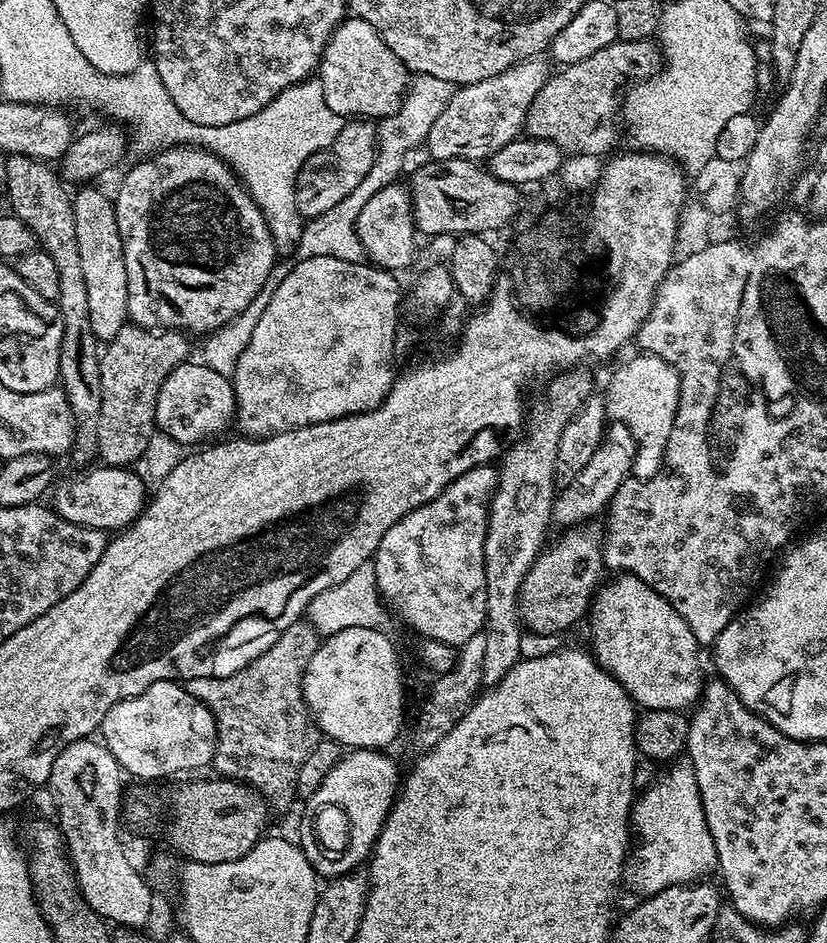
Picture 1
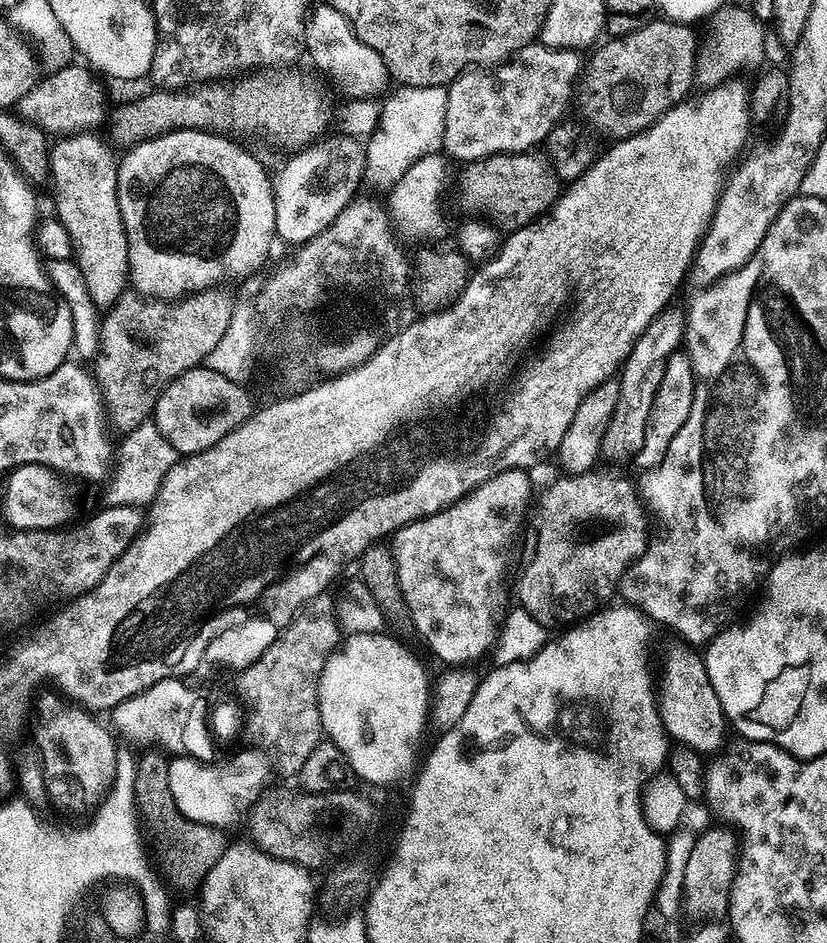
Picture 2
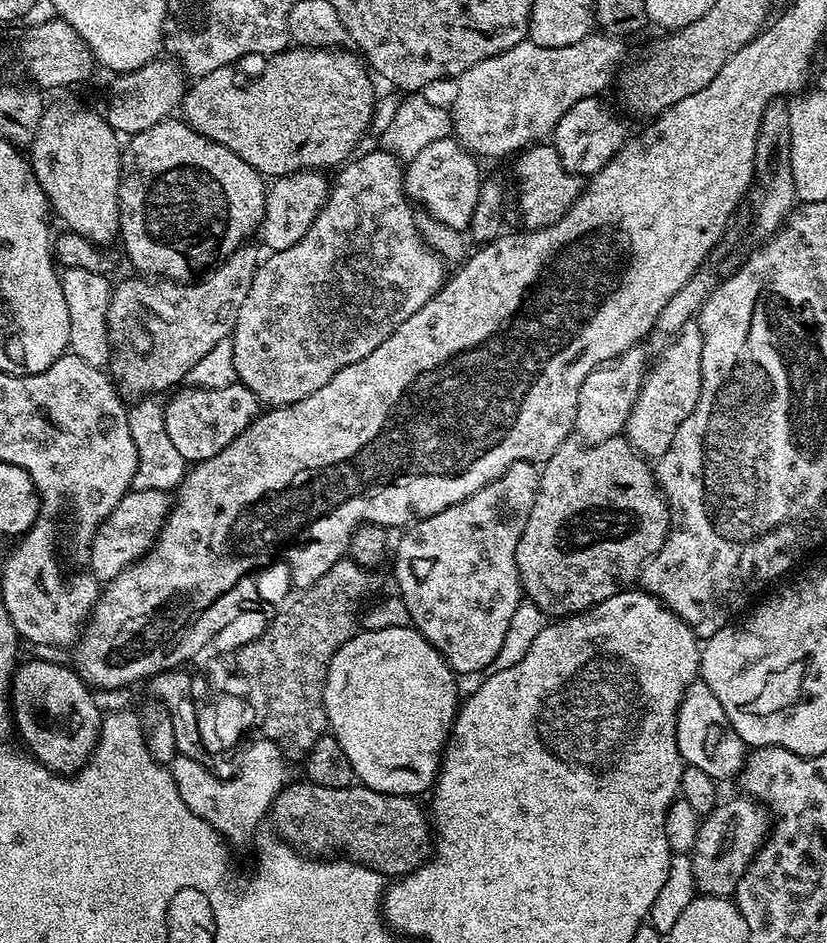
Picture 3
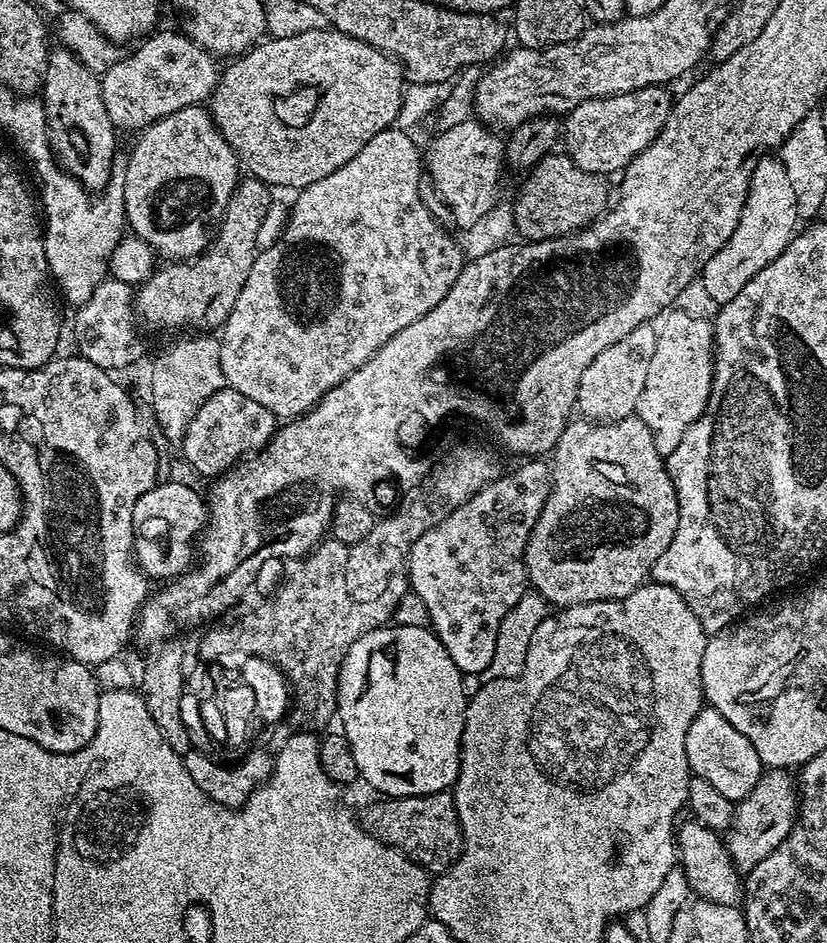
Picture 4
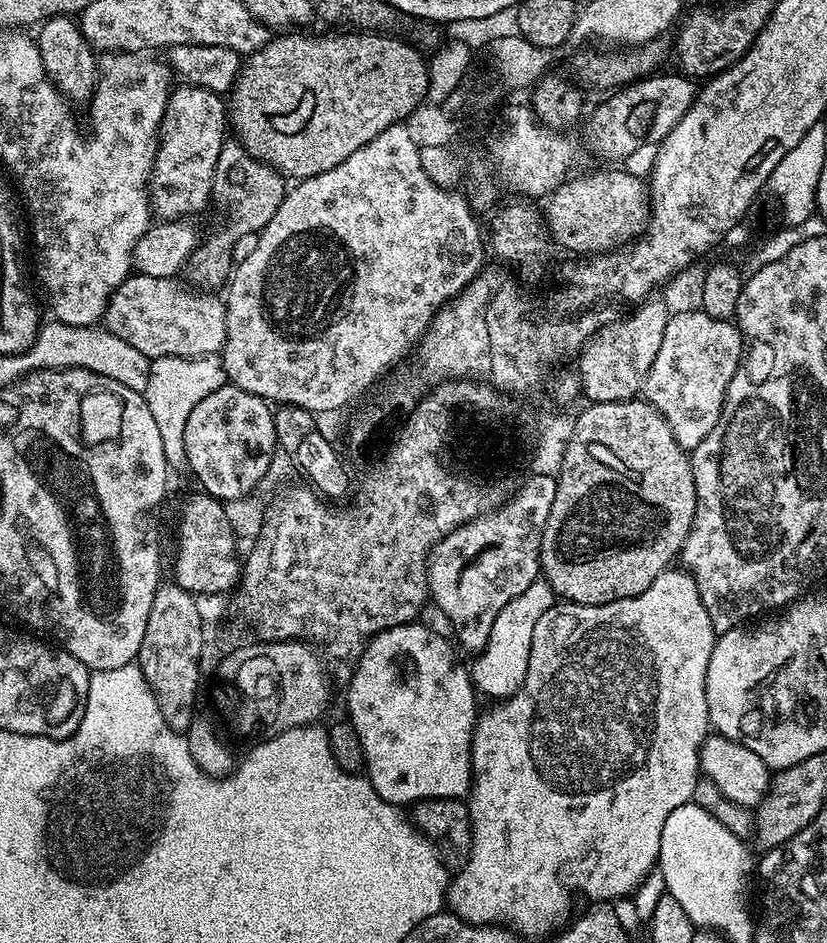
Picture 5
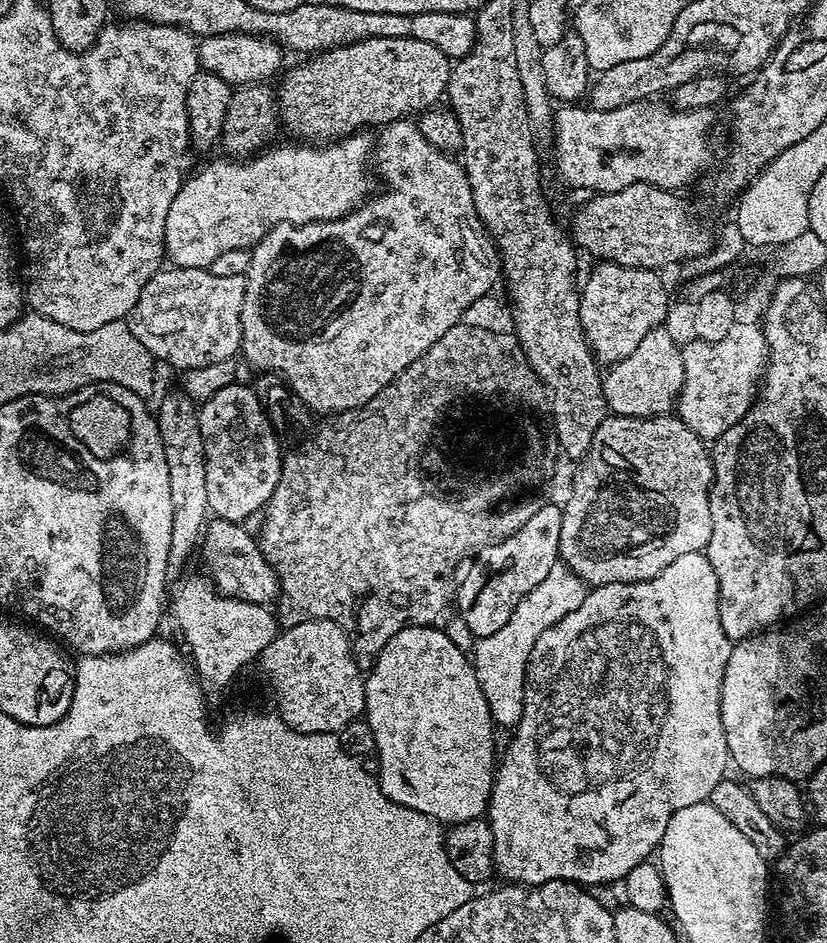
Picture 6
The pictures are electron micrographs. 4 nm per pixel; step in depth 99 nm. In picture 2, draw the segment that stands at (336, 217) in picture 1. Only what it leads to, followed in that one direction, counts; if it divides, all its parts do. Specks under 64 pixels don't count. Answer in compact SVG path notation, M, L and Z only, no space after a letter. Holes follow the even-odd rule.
M399 85L385 102L381 105L378 127L368 137L365 145L365 158L362 184L372 191L369 193L387 194L402 178L406 170L418 160L418 158L435 155L443 149L445 132L446 98L448 91L445 87L420 87Z

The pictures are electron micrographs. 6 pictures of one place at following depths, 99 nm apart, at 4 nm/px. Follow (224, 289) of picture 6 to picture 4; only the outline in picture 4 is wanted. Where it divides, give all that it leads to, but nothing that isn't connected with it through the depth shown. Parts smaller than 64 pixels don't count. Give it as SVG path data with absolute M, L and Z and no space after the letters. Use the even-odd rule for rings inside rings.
M106 278L86 298L86 302L75 309L72 332L76 335L75 351L94 366L105 370L128 368L135 360L144 356L144 344L136 333L138 317L134 311L134 288L126 282Z

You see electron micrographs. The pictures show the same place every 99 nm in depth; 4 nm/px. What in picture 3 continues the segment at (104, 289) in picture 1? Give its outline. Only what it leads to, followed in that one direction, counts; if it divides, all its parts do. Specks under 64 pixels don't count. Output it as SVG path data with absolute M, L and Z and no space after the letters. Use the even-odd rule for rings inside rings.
M60 94L57 100L49 99L44 106L42 122L36 131L36 137L30 145L30 163L32 172L38 178L42 190L48 196L53 213L65 220L73 232L82 234L92 244L108 246L120 235L120 158L122 140L115 130L108 125L107 119L92 108L79 104L72 96Z

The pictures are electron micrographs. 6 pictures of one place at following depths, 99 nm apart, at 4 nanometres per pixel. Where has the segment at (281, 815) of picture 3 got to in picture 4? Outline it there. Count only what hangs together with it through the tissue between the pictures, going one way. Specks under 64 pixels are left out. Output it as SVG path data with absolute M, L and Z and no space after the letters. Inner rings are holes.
M451 791L422 794L421 796L393 796L383 801L385 804L372 804L362 815L362 827L372 836L396 848L405 856L422 865L430 874L444 872L456 861L464 849L464 835L458 818L456 803Z

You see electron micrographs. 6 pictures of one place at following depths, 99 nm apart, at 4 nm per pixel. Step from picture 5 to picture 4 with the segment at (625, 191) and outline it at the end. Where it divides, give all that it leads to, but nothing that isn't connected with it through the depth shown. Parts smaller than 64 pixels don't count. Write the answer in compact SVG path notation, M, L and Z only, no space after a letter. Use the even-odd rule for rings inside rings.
M549 154L539 160L527 173L520 197L514 200L516 229L525 241L549 240L585 228L603 216L610 204L609 182L603 175L579 169L567 154Z

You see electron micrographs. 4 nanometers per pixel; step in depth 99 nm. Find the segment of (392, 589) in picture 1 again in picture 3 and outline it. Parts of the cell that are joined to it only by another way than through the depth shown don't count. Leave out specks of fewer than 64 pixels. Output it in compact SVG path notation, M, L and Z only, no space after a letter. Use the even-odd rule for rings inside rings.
M514 462L514 466L510 466L510 470L503 472L494 482L482 486L482 490L470 494L470 498L466 498L462 502L458 502L454 506L450 506L430 518L417 520L415 524L411 525L401 535L405 536L401 538L400 545L395 545L396 584L400 587L398 589L398 595L400 599L406 602L406 610L410 610L410 618L414 627L440 651L440 655L452 667L453 672L457 674L461 672L484 672L491 669L494 658L498 658L498 650L502 650L502 642L506 639L506 629L510 626L510 618L514 618L514 610L518 610L518 606L522 603L520 575L518 574L518 566L516 565L518 538L522 538L522 530L526 530L526 522L530 518L530 510L534 506L534 498L539 489L540 468L537 465L527 464L526 462Z

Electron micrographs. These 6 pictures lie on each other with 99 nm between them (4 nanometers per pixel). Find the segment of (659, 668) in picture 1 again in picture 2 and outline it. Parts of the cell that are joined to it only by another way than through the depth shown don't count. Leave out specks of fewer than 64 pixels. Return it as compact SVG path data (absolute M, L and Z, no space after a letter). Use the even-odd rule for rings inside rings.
M677 643L665 654L660 676L658 672L658 703L664 730L679 745L701 754L712 754L726 740L724 708L718 702L718 694L714 694L714 686L710 686L703 655L695 647Z

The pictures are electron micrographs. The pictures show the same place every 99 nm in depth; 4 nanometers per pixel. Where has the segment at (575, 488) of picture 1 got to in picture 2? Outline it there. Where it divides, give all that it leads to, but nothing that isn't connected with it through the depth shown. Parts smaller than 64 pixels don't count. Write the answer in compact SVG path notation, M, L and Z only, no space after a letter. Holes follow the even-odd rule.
M669 306L655 316L646 326L646 330L634 342L630 354L625 358L618 373L620 393L618 406L614 406L614 414L603 434L601 457L606 461L618 464L633 461L645 441L645 430L652 413L652 403L658 394L658 386L662 386L662 374L666 370L666 362L681 347L684 339L684 312Z

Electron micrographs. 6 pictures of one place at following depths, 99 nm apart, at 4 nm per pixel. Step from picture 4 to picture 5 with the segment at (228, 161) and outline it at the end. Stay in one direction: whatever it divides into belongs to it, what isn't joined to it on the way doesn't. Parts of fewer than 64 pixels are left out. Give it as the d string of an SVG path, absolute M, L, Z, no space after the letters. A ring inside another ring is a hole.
M195 86L171 89L150 181L152 211L161 221L192 218L208 200L210 204L218 154L226 139L224 126L226 130L226 100L221 93Z

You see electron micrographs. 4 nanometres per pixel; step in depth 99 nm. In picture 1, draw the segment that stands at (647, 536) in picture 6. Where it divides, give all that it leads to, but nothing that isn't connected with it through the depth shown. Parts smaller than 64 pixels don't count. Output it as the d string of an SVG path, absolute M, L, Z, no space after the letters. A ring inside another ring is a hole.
M596 522L577 524L559 533L556 541L549 543L537 556L534 566L526 574L526 578L520 587L520 597L516 603L520 610L520 623L529 632L538 634L564 634L567 628L572 628L580 619L589 615L592 598L598 591L601 583L600 575L606 572L604 566L604 534L601 525Z

